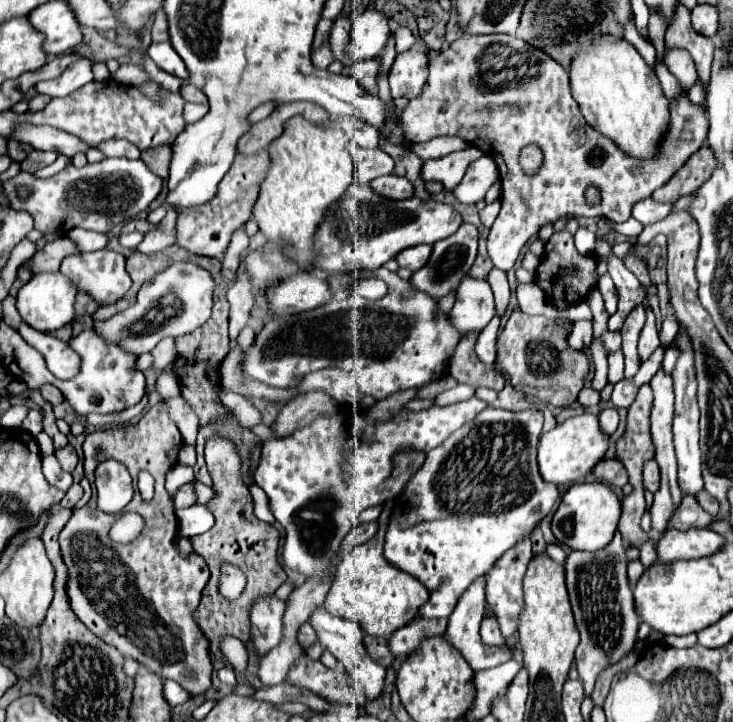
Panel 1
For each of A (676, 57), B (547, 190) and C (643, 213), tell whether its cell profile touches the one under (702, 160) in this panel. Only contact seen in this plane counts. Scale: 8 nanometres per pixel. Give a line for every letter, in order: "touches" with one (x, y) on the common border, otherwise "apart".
A: apart
B: touches (678, 169)
C: touches (661, 201)

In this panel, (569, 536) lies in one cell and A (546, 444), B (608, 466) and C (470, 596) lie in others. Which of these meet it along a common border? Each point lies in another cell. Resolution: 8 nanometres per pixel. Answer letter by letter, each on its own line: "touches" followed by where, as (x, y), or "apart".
A: touches (575, 482)
B: touches (604, 482)
C: apart

